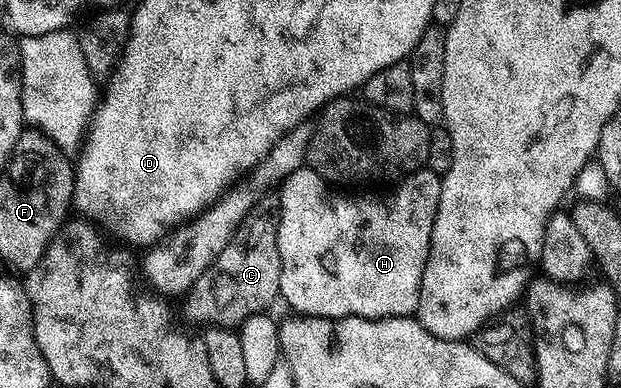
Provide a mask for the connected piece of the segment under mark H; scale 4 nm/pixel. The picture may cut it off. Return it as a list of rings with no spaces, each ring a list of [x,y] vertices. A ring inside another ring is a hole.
[[[303,167],[292,171],[286,180],[281,182],[282,189],[282,218],[277,218],[278,246],[280,247],[280,287],[278,292],[281,300],[291,305],[295,314],[303,317],[408,317],[418,312],[420,299],[420,283],[424,275],[424,267],[430,250],[432,227],[436,219],[436,211],[440,207],[440,191],[442,190],[442,177],[428,168],[420,168],[410,173],[405,179],[393,186],[391,193],[383,197],[345,197],[345,192],[339,191],[331,182],[325,181],[315,169]]]

